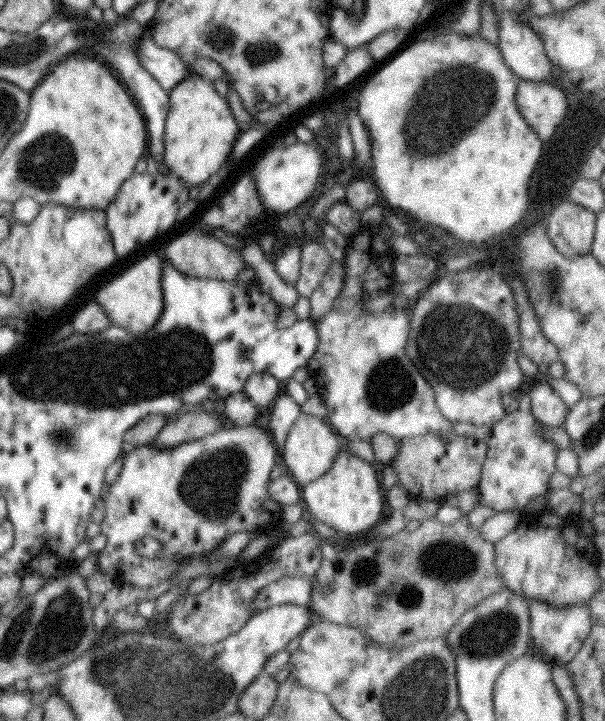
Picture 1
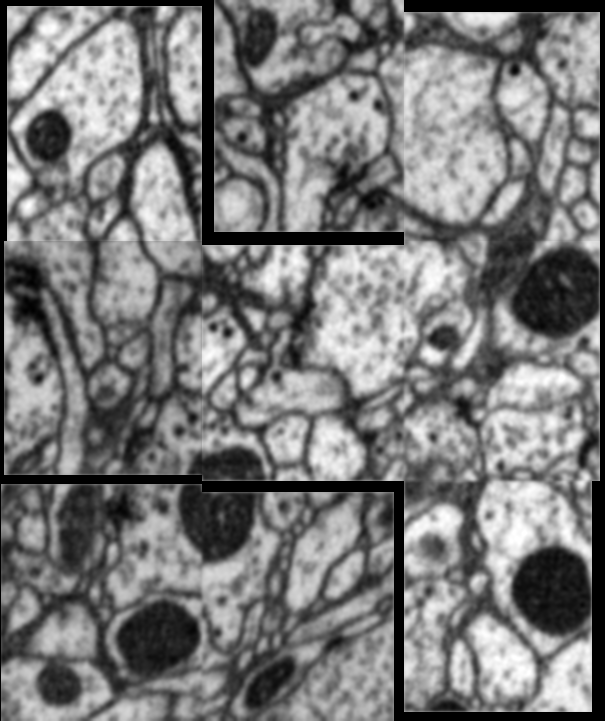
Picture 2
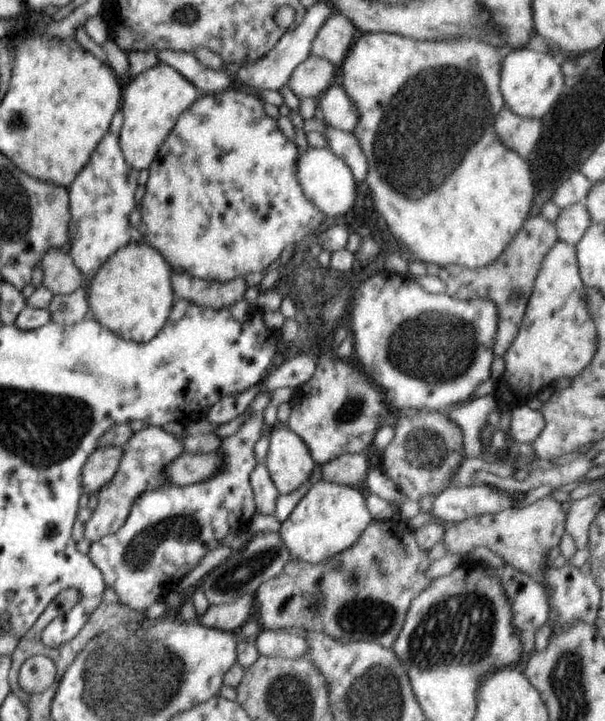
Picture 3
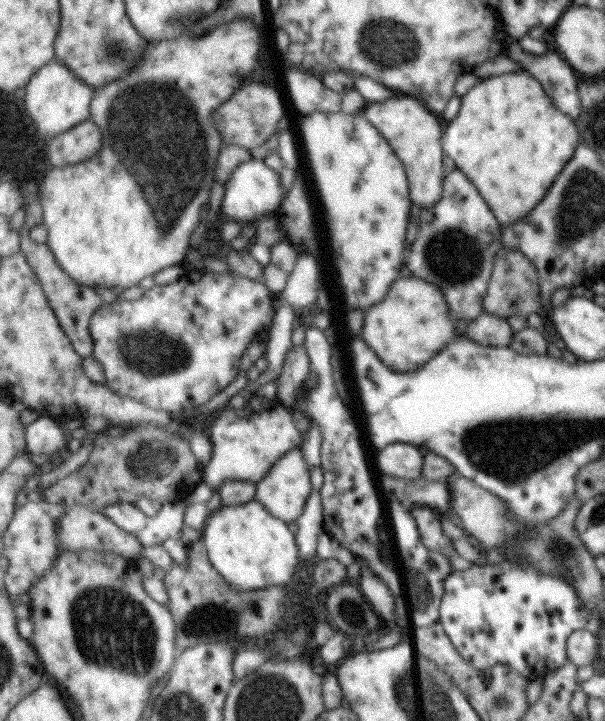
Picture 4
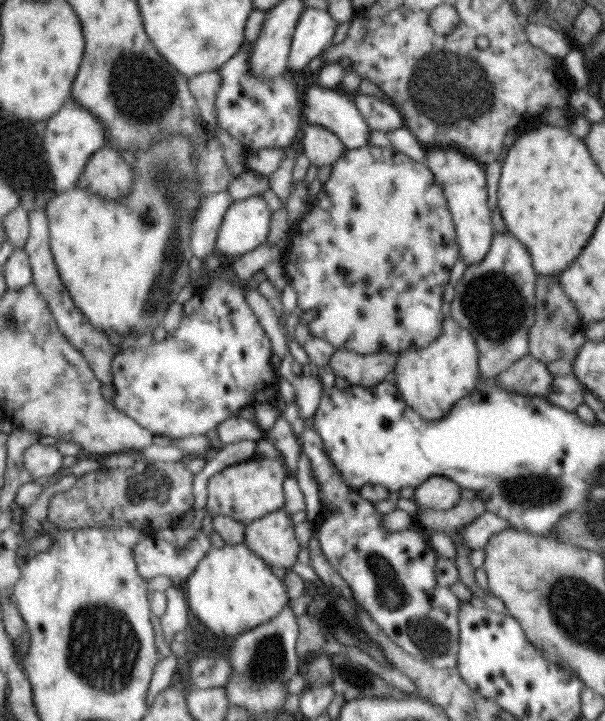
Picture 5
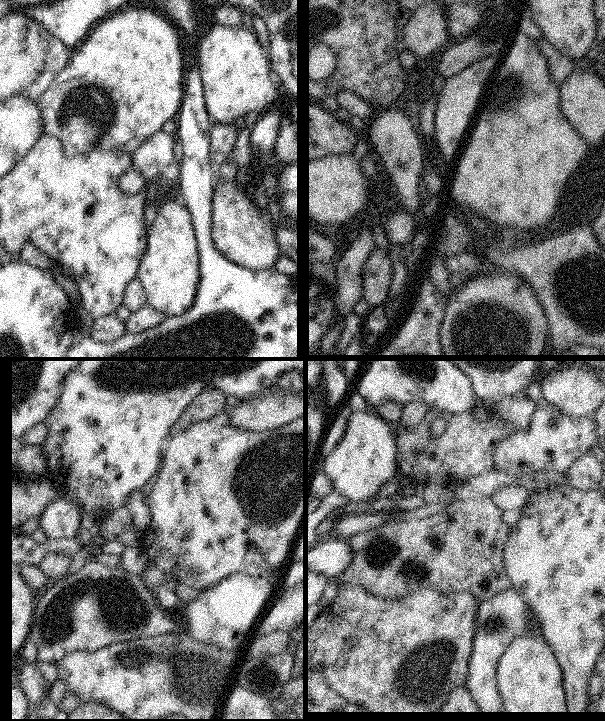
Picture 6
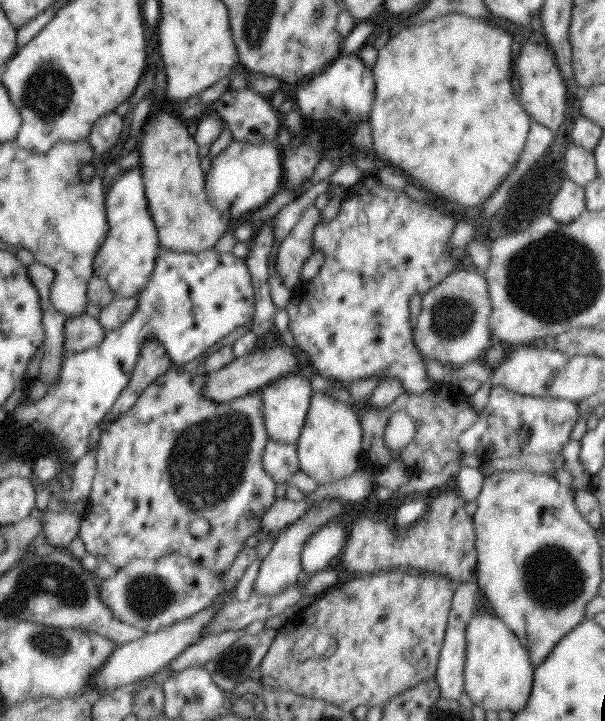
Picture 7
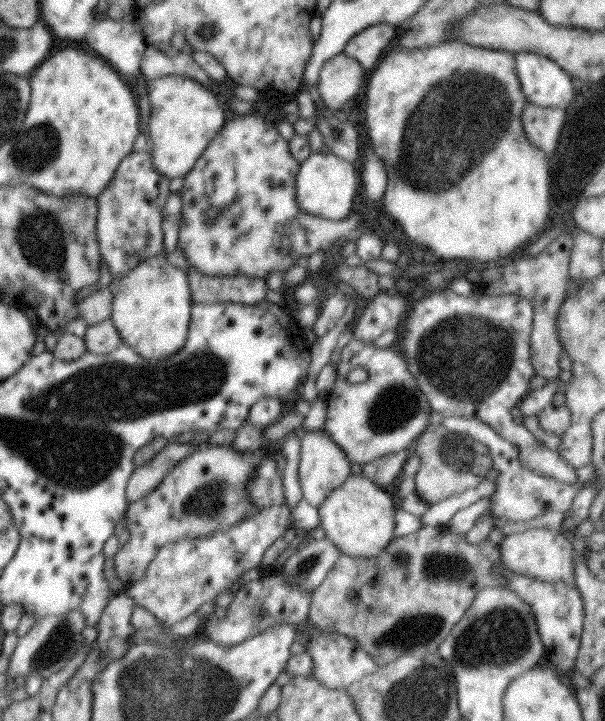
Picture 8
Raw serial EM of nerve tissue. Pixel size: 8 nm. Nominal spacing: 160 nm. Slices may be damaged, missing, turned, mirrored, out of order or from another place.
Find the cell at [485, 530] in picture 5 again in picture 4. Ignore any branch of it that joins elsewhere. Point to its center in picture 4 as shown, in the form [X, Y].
[433, 494]

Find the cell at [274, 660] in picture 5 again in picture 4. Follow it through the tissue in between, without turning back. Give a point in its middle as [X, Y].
[310, 525]

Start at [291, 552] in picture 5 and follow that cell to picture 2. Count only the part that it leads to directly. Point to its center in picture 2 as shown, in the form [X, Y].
[286, 440]

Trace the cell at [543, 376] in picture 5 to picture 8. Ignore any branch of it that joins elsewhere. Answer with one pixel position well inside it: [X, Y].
[103, 338]

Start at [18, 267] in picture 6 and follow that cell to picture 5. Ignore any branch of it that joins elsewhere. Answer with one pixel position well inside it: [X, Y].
[604, 371]

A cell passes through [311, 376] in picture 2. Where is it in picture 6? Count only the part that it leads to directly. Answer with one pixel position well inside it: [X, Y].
[274, 411]

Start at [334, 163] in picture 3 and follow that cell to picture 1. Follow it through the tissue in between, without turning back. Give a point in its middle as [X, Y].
[286, 177]

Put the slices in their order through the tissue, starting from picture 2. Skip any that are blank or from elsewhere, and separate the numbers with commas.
2, 7, 6, 1, 8, 3, 4, 5

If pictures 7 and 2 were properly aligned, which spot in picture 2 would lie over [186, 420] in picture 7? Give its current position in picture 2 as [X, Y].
[201, 450]

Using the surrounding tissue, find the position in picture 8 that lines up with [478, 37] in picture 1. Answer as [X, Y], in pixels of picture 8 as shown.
[485, 47]

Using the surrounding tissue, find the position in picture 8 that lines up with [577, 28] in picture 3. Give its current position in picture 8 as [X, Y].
[596, 31]

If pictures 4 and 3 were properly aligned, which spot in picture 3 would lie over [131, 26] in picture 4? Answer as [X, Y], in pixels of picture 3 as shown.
[466, 20]

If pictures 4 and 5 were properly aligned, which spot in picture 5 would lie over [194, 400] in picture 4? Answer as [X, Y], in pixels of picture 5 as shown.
[194, 429]

